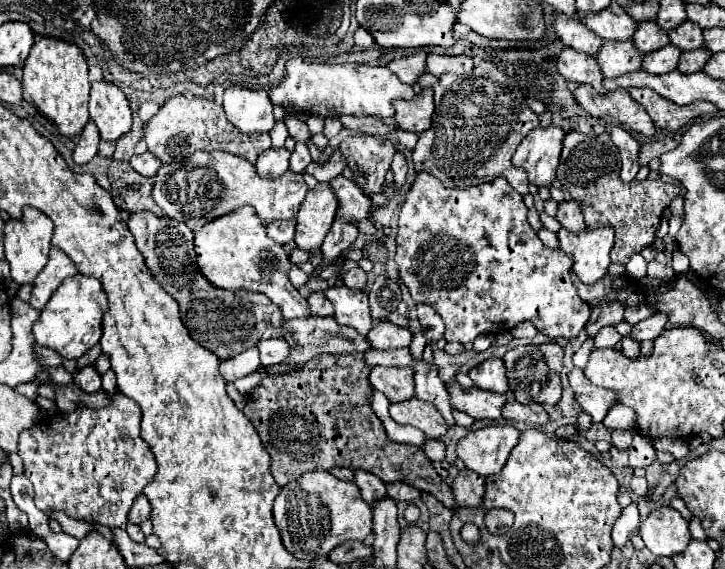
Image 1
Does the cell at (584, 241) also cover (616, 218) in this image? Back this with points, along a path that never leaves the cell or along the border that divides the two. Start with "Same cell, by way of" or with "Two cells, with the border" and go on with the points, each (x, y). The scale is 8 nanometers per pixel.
Two cells, with the border (586, 229), (597, 229), (600, 227), (614, 228), (614, 246), (610, 253), (610, 259), (612, 263)

